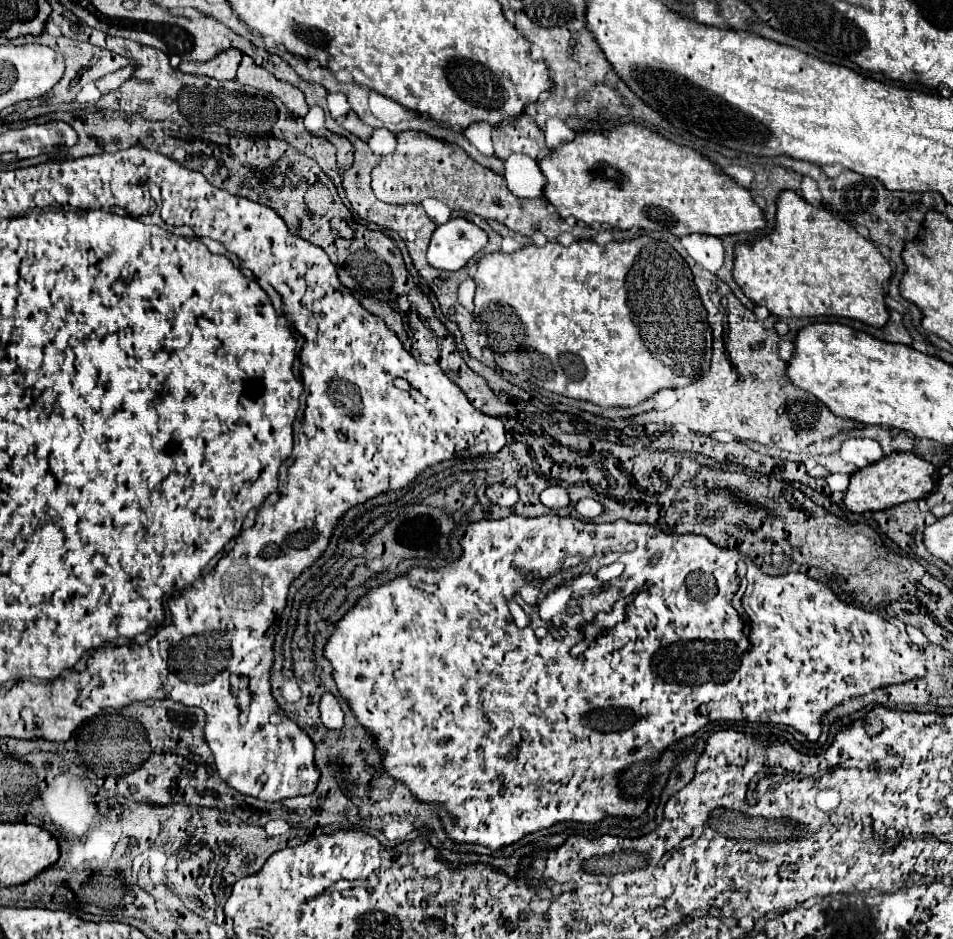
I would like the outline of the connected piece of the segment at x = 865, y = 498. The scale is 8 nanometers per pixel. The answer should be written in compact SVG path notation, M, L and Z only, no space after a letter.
M894 452L890 456L884 456L882 460L874 462L872 466L860 468L850 476L850 486L844 494L844 504L850 512L876 512L876 510L888 510L892 506L910 502L910 500L922 500L926 498L936 486L936 466L922 460L920 456L912 452Z

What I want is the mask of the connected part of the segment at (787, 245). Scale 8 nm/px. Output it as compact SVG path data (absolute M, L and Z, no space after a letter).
M782 192L778 198L776 228L772 234L762 236L754 242L736 244L734 280L742 292L758 306L766 306L770 314L778 318L810 318L810 316L838 316L864 322L874 328L884 328L890 320L890 312L884 304L886 284L892 276L890 262L880 250L860 236L856 228L824 206L812 206L802 200L796 192Z

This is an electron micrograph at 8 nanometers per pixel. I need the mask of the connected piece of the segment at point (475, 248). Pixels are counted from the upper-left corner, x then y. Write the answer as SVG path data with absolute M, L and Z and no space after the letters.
M450 218L430 238L426 260L438 270L460 270L488 242L484 230L464 218Z

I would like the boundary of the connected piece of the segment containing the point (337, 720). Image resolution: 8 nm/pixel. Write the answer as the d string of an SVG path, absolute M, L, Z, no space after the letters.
M326 692L320 700L320 718L328 730L340 730L344 724L344 712L330 692Z

